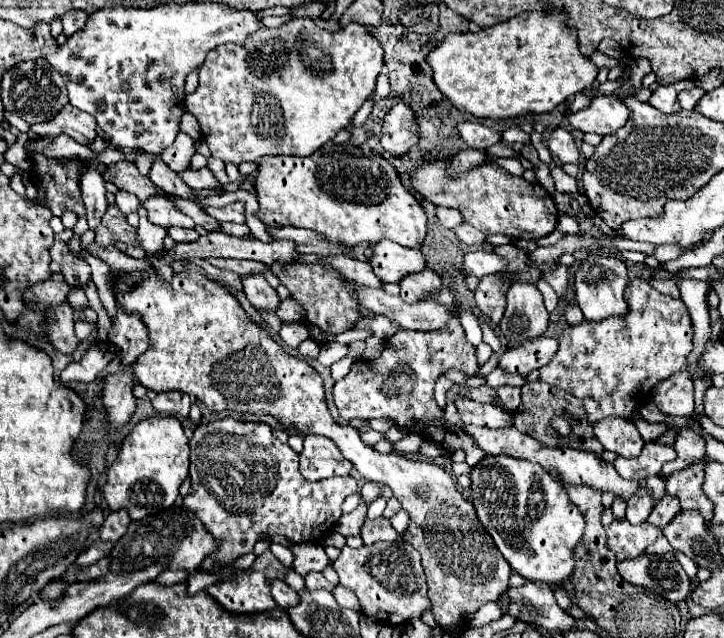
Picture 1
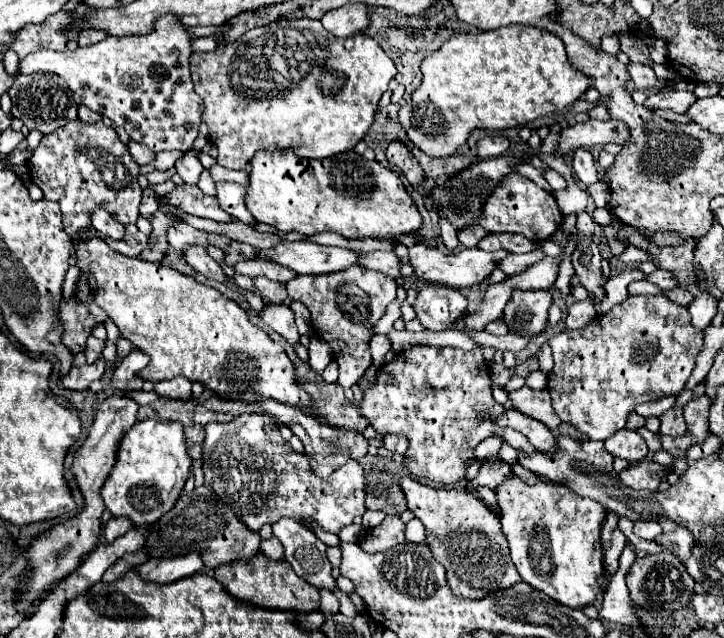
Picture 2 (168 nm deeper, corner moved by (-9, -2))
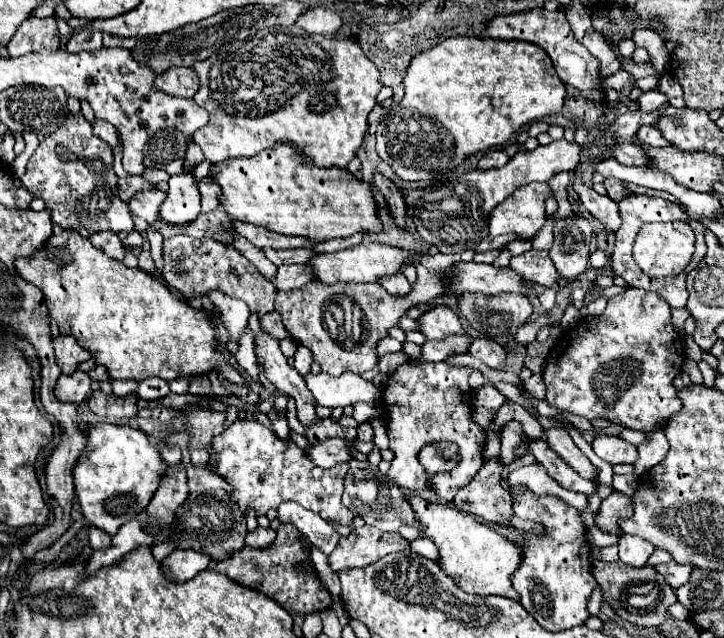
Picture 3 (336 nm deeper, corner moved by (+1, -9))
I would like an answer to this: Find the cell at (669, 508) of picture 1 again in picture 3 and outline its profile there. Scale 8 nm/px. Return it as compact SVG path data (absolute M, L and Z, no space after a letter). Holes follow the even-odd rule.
M668 562L668 564L656 566L656 572L664 576L664 580L672 586L672 590L678 590L680 586L684 586L688 582L690 572L692 572L692 566L678 564L678 562Z

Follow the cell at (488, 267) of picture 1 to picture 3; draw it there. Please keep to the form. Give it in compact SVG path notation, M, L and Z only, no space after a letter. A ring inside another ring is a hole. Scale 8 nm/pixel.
M530 250L526 254L514 256L510 260L510 268L518 270L528 282L536 282L542 286L554 286L560 280L560 274L556 272L548 252L540 250Z

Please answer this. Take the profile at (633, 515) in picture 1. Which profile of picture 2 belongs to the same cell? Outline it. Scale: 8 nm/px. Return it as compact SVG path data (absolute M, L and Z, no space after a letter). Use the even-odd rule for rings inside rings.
M640 519L634 523L634 533L644 537L644 539L658 539L662 527L658 521L648 521L648 519Z

